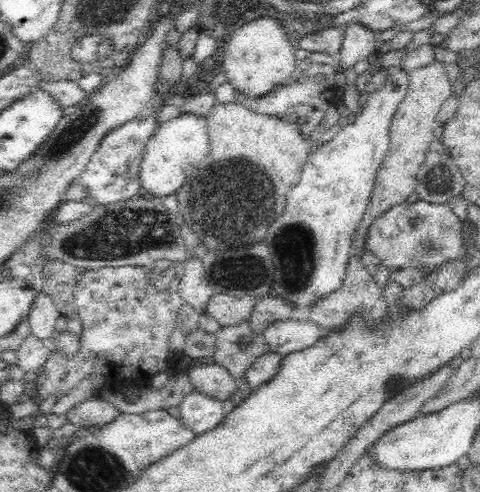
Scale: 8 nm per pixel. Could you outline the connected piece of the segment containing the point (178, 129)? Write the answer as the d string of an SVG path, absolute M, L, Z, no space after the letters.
M182 114L158 125L148 140L144 156L139 166L142 194L161 199L176 194L189 177L189 173L204 159L210 150L205 118L194 114Z

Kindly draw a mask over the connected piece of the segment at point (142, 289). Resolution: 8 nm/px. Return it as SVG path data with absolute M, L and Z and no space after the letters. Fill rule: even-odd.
M102 266L100 268L86 269L76 276L76 286L73 290L73 297L77 308L77 318L82 322L82 333L80 335L80 352L75 356L68 357L59 350L53 350L48 354L47 360L43 363L37 373L35 390L30 393L32 397L40 397L40 400L49 396L62 398L68 394L83 378L90 374L101 374L104 378L103 388L124 390L134 385L144 387L151 384L151 378L160 371L167 371L170 360L173 360L172 353L168 349L168 339L176 328L176 317L184 305L180 295L171 292L168 288L158 287L158 282L149 283L146 279L144 266Z

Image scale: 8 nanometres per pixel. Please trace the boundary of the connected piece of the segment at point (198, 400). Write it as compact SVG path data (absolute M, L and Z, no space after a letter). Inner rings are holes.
M195 390L186 394L180 402L180 420L195 435L204 434L204 432L216 428L224 420L225 414L222 406L223 401Z

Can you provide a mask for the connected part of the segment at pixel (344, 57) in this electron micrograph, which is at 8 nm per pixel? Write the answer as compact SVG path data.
M350 22L344 26L345 34L340 52L336 56L342 71L354 69L356 62L371 60L379 45L378 31Z

